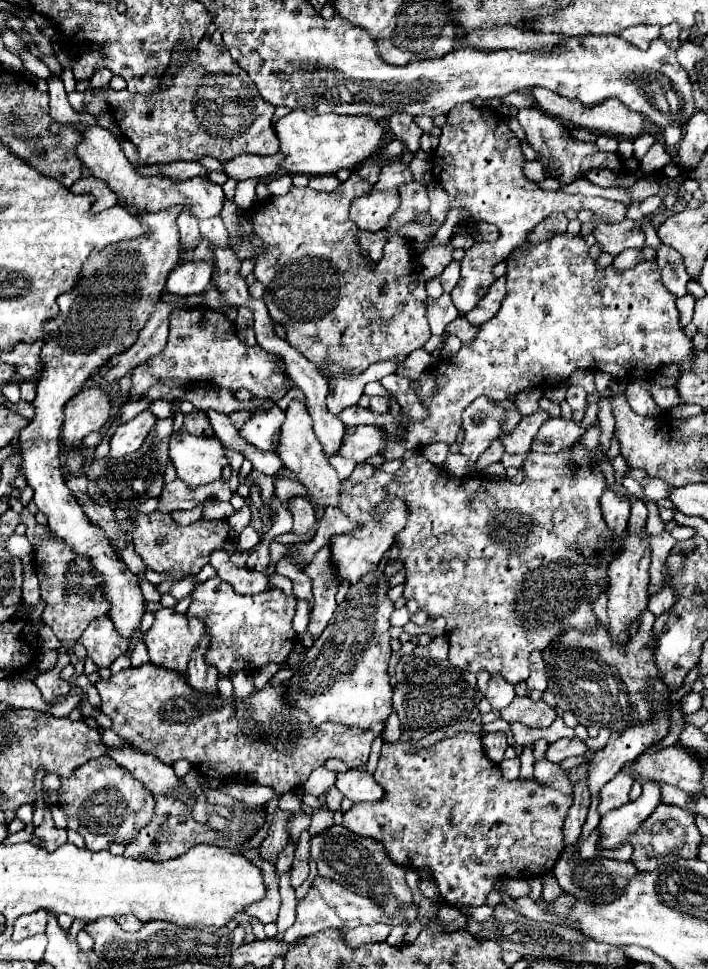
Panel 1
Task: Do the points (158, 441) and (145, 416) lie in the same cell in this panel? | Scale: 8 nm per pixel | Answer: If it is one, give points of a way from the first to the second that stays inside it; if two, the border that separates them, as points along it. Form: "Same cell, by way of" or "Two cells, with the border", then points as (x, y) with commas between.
Two cells, with the border (108, 456), (119, 458), (119, 456), (126, 456), (139, 450), (151, 430), (155, 427), (157, 418)

